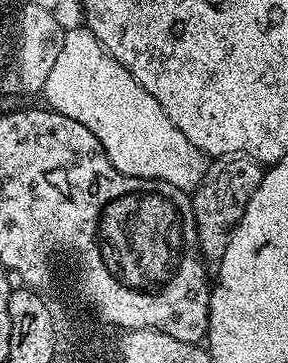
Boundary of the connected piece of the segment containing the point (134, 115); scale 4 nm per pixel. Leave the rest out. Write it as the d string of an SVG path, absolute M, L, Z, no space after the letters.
M79 24L62 35L53 70L49 72L41 94L42 97L47 97L46 105L50 109L85 124L85 128L89 128L89 132L93 132L103 145L103 151L113 168L117 168L122 174L156 178L165 184L173 184L173 188L188 192L194 192L201 184L208 163L203 151L176 128L161 104L157 104L157 100L153 100L153 96L149 96L149 92L145 92L145 88L137 84L134 76L99 43L97 36L93 36L86 25Z

